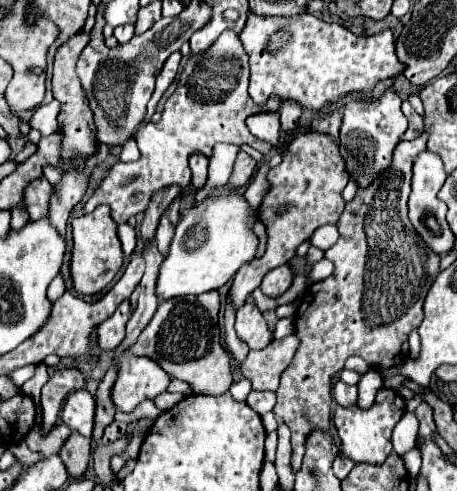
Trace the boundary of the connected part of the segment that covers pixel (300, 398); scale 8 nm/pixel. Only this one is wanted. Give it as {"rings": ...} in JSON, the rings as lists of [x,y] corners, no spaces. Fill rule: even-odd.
{"rings":[[[428,132],[418,136],[416,140],[398,144],[394,152],[394,164],[390,172],[376,178],[370,188],[358,188],[356,198],[346,204],[338,220],[340,240],[324,252],[324,256],[334,264],[334,274],[322,282],[310,284],[306,288],[302,302],[296,314],[296,334],[300,338],[300,348],[286,372],[282,372],[280,386],[276,390],[278,402],[274,406],[276,416],[284,420],[284,424],[292,432],[292,472],[296,474],[302,466],[302,456],[306,448],[306,440],[314,430],[328,430],[330,424],[330,404],[332,404],[332,376],[344,368],[348,356],[358,354],[368,364],[388,370],[400,366],[408,358],[408,334],[420,326],[424,320],[424,298],[438,274],[440,258],[426,248],[418,232],[414,232],[408,220],[408,196],[410,196],[410,180],[414,158],[426,150]]]}

